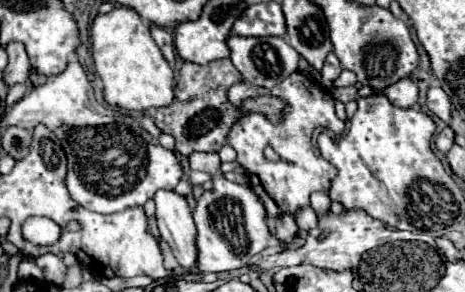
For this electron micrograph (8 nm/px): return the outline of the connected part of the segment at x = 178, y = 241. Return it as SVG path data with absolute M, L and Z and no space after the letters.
M157 190L155 204L163 240L167 240L167 244L171 246L177 262L185 270L193 270L197 258L195 224L185 196L177 194L175 190Z

